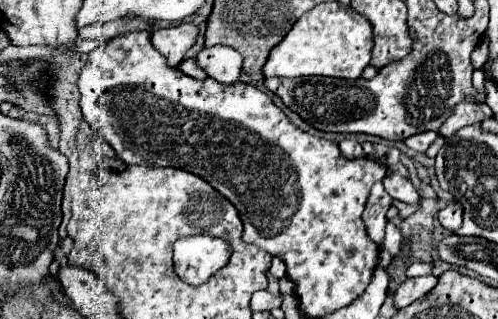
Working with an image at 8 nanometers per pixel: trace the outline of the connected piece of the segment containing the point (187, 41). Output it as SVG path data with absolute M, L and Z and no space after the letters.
M182 23L178 27L154 31L150 35L150 43L154 45L156 51L160 51L168 59L172 67L176 67L184 59L186 51L196 43L198 33L200 33L198 25Z

